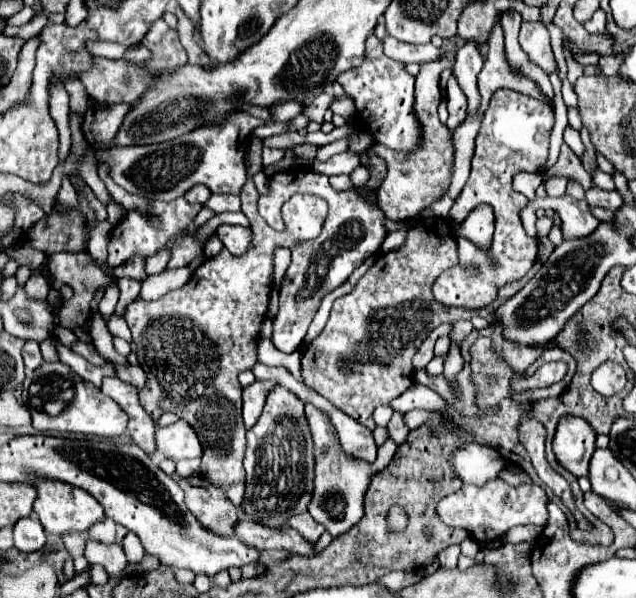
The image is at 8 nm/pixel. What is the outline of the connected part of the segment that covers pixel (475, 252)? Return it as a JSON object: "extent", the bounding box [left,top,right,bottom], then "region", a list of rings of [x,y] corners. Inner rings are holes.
{"extent":[432,90,554,310],"region":[[[514,90],[494,92],[490,110],[486,112],[484,124],[480,126],[478,150],[474,150],[470,178],[450,208],[450,220],[458,226],[466,220],[472,208],[476,208],[476,204],[486,202],[496,212],[496,232],[488,250],[480,250],[466,238],[456,238],[460,268],[466,268],[470,264],[476,266],[478,274],[472,278],[472,282],[480,286],[432,286],[432,294],[438,302],[464,310],[480,310],[496,300],[496,294],[502,286],[520,280],[532,268],[538,254],[538,242],[530,238],[522,228],[518,212],[528,204],[528,198],[524,194],[516,196],[518,192],[512,190],[512,176],[522,170],[538,174],[546,168],[552,126],[554,110],[540,100]]]}

